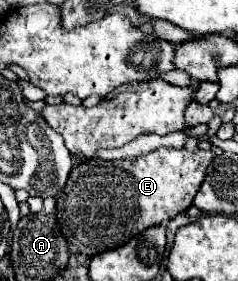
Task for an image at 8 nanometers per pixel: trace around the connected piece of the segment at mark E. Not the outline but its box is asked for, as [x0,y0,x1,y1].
[57,148,213,256]

